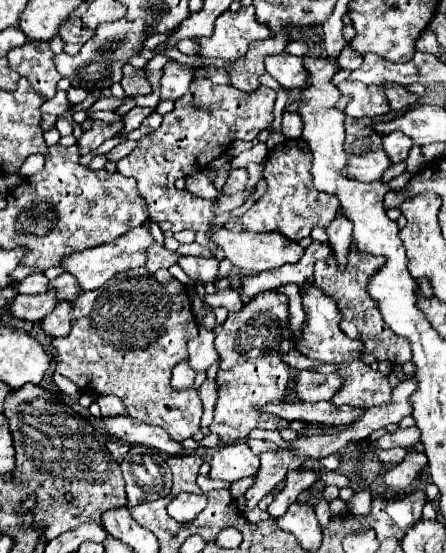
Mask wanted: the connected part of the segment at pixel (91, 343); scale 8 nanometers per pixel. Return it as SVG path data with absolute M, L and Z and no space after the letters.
M141 270L119 272L101 286L101 290L81 292L71 302L71 314L71 332L65 338L55 338L51 342L55 372L69 378L85 394L113 394L121 398L129 416L163 428L169 438L177 442L193 438L199 432L203 410L197 390L175 390L171 386L171 370L187 358L187 340L197 334L199 324L191 312L191 300L185 286L173 278L169 270L159 270L153 276L141 276Z

